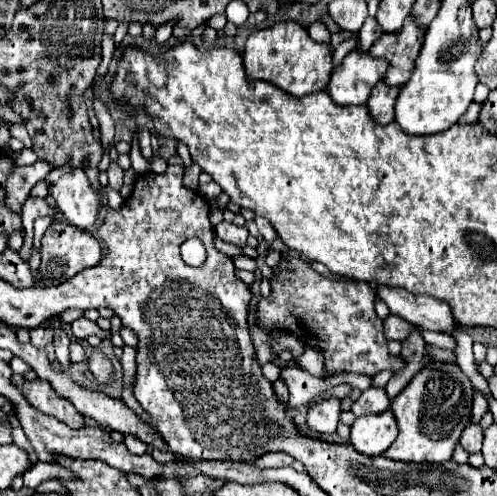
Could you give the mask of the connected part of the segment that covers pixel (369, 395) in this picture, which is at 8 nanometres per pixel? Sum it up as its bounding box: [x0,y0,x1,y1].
[352,387,390,417]

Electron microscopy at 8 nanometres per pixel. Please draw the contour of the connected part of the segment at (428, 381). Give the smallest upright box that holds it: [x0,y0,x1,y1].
[384,363,470,463]

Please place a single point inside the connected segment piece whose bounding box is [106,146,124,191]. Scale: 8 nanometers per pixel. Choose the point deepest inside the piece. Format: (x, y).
(115, 175)

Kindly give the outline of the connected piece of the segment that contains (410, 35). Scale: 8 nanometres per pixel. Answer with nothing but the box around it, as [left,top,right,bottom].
[370,15,424,85]

